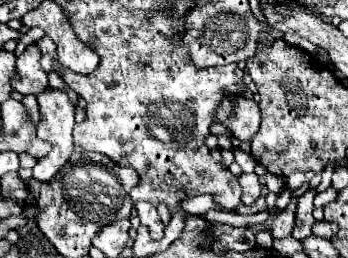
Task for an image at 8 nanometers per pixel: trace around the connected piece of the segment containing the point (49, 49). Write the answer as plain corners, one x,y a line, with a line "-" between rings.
45,35
42,39
39,39
35,45
37,45
39,51
41,51
41,67
43,67
45,71
53,69
51,63
53,63
53,59
57,59
57,55
55,55
55,45
53,45
51,38

